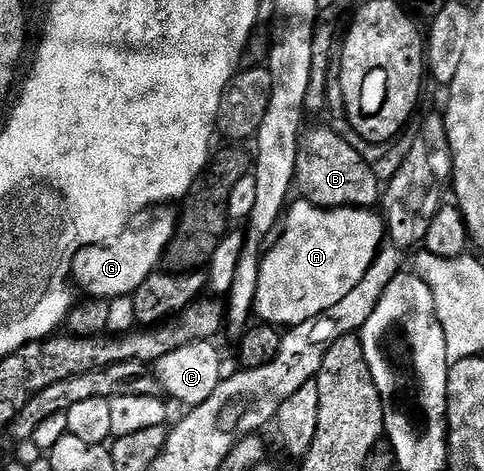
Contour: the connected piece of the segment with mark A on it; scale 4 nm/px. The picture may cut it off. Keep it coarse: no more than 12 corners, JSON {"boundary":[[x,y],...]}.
{"boundary":[[303,198],[260,261],[254,312],[338,306],[386,238],[372,208]]}

